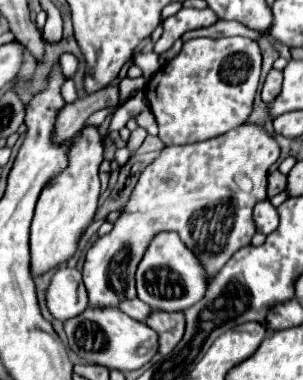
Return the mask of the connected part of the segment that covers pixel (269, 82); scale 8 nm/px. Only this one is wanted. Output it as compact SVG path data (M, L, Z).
M272 68L270 74L268 74L266 80L264 80L264 86L262 86L262 100L264 100L264 102L274 100L274 98L280 94L280 84L282 84L282 72Z

